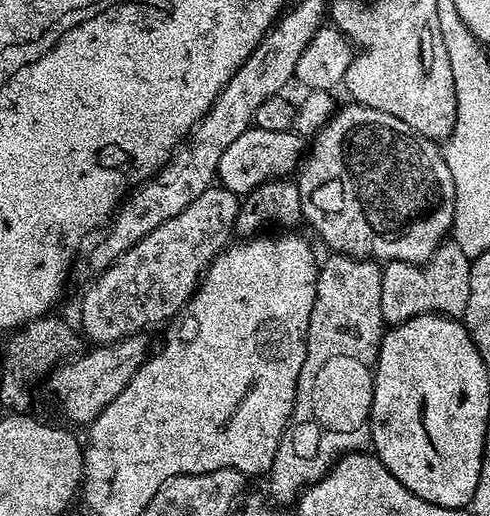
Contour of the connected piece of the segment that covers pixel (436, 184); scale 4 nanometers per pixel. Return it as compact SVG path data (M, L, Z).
M348 104L342 109L340 106L334 112L333 118L312 138L307 149L307 156L302 160L299 172L296 174L295 180L299 187L301 215L304 224L306 226L309 224L330 245L330 250L333 253L345 253L348 257L372 259L378 263L406 261L412 265L419 265L423 261L428 261L433 256L433 252L450 236L455 215L455 183L451 179L451 171L447 171L442 146L436 141L411 131L411 127L407 127L407 123L403 123L403 119L395 119L395 115L375 111L366 105Z

